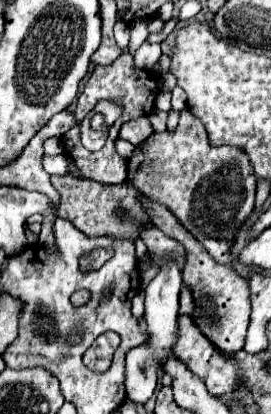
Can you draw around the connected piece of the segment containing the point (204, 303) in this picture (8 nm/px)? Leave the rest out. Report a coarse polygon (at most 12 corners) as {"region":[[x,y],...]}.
{"region":[[142,196],[152,224],[188,252],[192,318],[224,354],[242,350],[250,288],[166,206]]}

